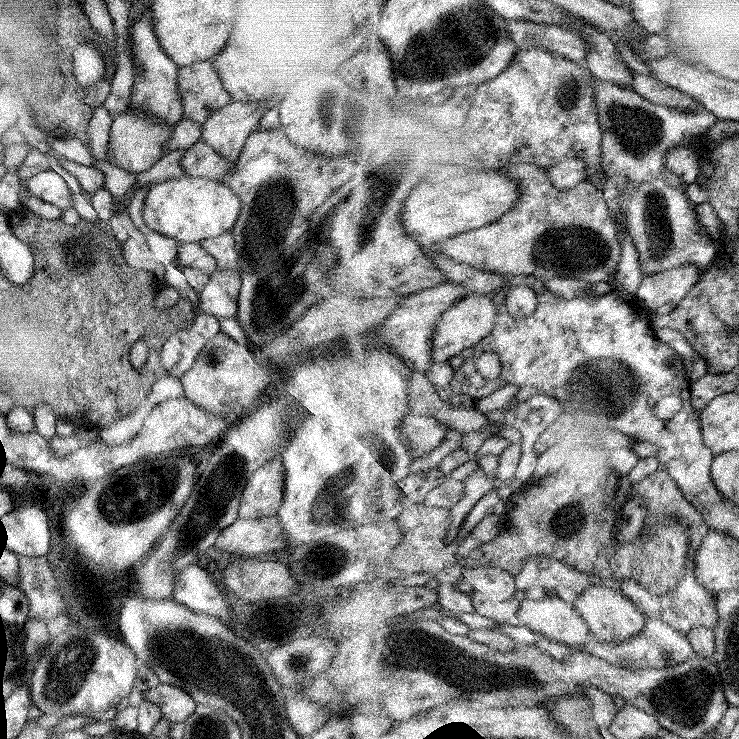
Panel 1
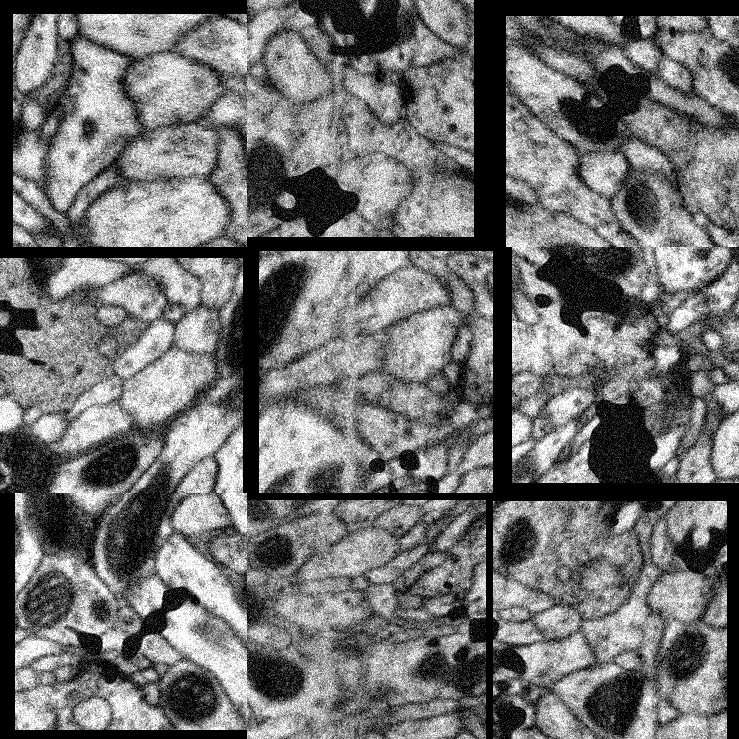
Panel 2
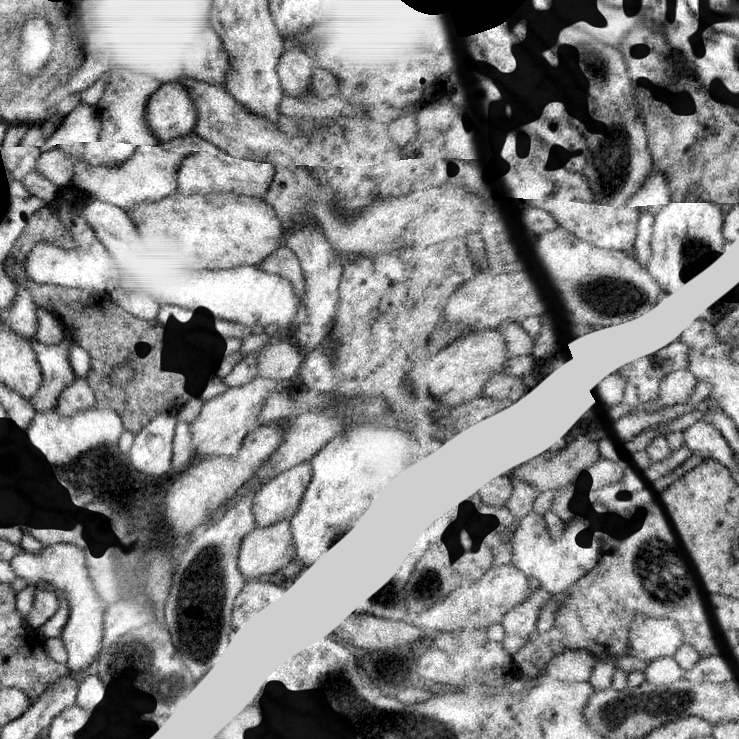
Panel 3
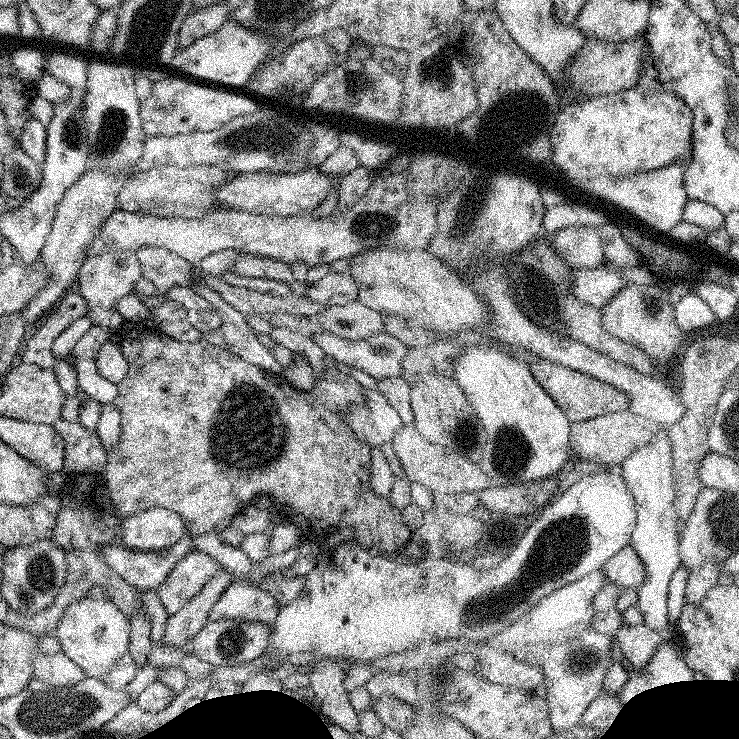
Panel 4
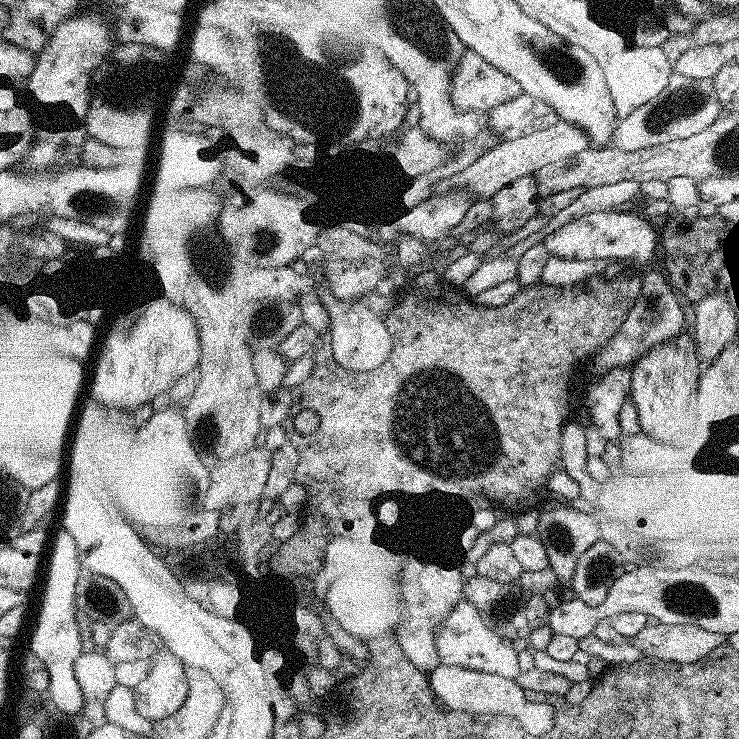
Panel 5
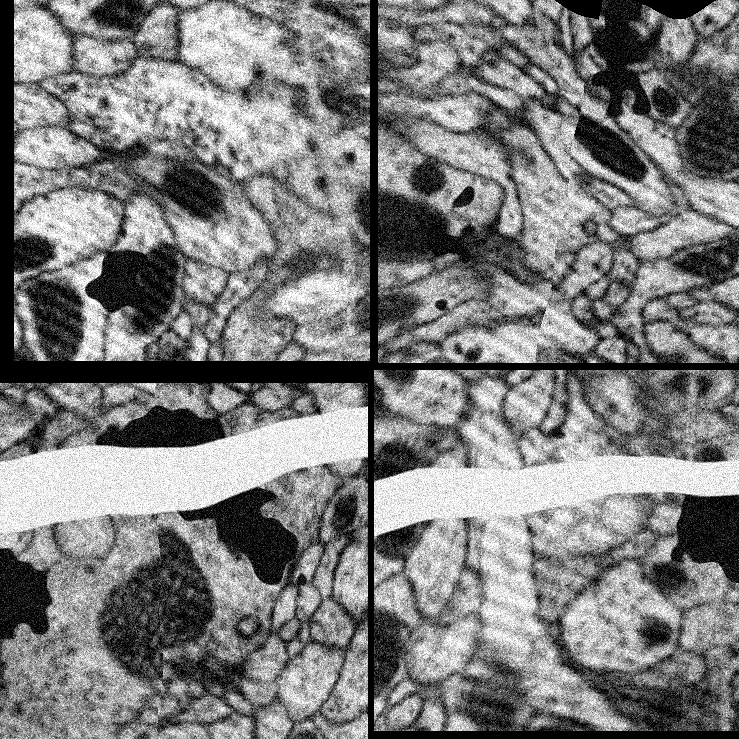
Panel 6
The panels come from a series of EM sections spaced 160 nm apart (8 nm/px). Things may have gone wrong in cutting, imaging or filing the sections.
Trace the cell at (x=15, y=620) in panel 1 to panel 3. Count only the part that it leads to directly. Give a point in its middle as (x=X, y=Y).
(x=63, y=565)

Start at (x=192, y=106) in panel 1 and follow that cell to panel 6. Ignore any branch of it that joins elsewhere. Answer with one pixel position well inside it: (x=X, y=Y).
(x=26, y=106)

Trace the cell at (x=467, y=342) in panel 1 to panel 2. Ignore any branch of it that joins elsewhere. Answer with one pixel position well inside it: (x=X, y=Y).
(x=419, y=348)

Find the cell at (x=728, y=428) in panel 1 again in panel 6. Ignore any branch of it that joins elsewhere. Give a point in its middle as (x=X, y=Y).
(x=354, y=581)

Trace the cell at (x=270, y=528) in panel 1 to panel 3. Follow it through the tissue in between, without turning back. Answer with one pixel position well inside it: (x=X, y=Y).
(x=262, y=552)

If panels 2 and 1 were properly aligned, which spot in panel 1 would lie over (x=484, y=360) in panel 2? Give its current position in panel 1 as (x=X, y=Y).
(x=487, y=354)

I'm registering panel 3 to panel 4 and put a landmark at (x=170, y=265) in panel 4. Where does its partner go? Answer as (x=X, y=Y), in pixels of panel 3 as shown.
(x=661, y=387)

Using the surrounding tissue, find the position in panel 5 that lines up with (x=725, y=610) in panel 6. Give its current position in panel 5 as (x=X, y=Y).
(x=247, y=458)

